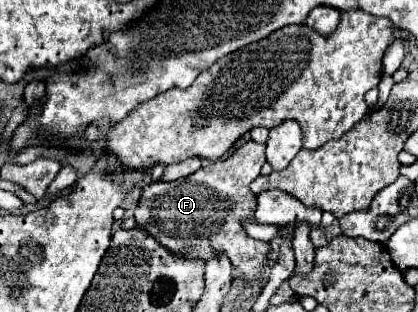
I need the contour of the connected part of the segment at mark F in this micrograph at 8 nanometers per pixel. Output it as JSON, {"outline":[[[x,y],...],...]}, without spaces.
{"outline":[[[248,140],[236,148],[232,156],[214,162],[210,170],[200,170],[176,182],[152,182],[142,190],[140,204],[134,212],[136,224],[146,228],[160,244],[182,256],[208,260],[210,252],[226,252],[236,278],[260,272],[266,268],[272,248],[268,242],[248,238],[238,218],[254,214],[256,196],[250,192],[250,182],[260,176],[260,168],[266,162],[264,148],[264,144]]]}

